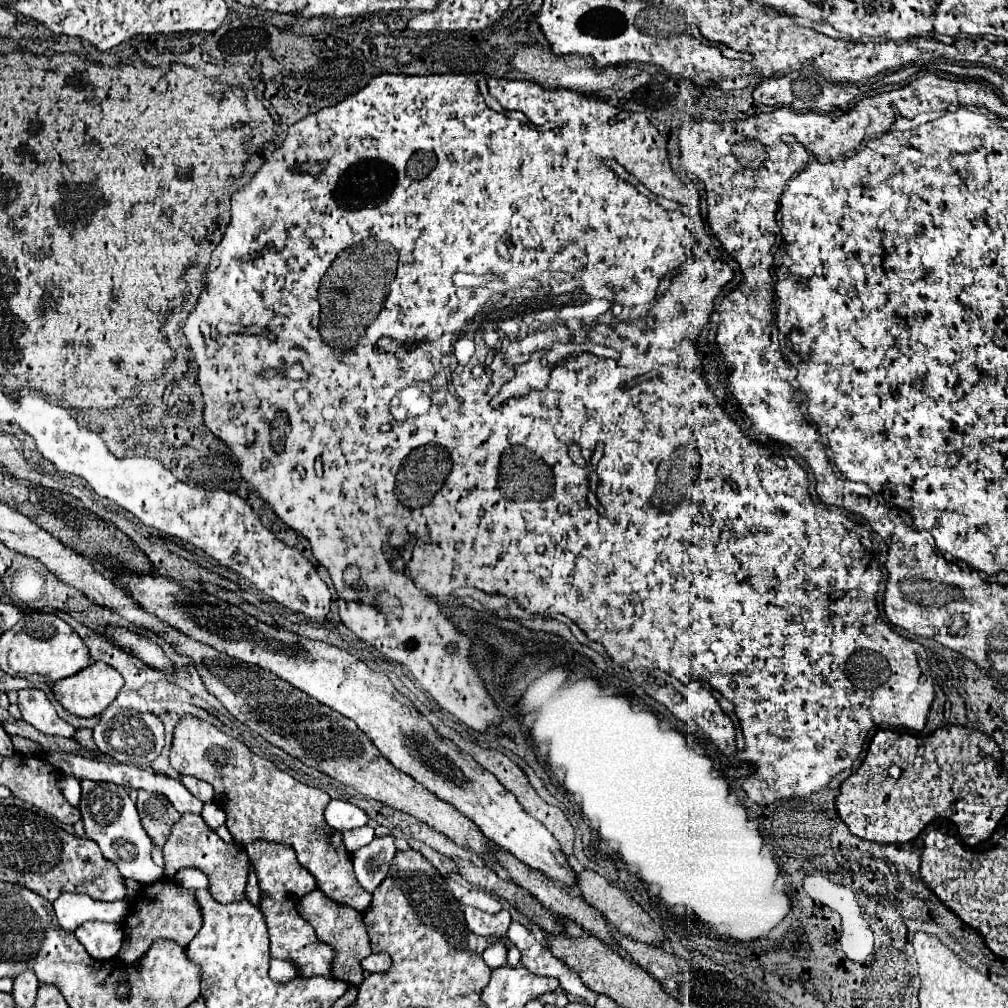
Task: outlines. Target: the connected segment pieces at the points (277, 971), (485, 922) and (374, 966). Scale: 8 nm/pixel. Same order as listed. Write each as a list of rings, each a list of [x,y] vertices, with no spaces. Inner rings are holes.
[[[271,960],[271,970],[269,970],[269,976],[275,980],[275,982],[289,982],[293,978],[299,976],[299,966],[291,960]]]
[[[465,906],[465,920],[469,928],[479,936],[505,936],[511,924],[511,916],[507,910],[501,910],[499,914],[487,914],[471,906]]]
[[[385,952],[369,954],[367,958],[361,960],[361,966],[363,966],[363,970],[367,970],[367,972],[385,972],[385,970],[391,966],[391,958],[389,958]]]

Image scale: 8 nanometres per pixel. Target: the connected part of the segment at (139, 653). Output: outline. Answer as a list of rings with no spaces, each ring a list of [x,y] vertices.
[[[115,628],[115,634],[111,634],[111,636],[117,642],[131,648],[131,652],[139,660],[143,660],[145,664],[155,666],[155,668],[159,668],[163,672],[175,672],[173,664],[167,660],[167,656],[163,656],[163,650],[157,644],[153,644],[151,640],[147,640],[145,636],[137,636],[137,634],[133,634],[129,630],[123,630],[123,628]]]

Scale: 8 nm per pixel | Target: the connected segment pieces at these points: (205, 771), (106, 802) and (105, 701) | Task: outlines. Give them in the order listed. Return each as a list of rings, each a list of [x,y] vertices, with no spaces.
[[[185,714],[175,726],[173,744],[171,744],[171,752],[169,752],[169,762],[179,774],[195,776],[195,778],[205,780],[205,782],[209,782],[213,786],[213,790],[215,790],[215,798],[213,800],[227,814],[225,826],[231,832],[231,836],[235,840],[239,840],[241,846],[247,846],[247,844],[257,842],[257,840],[287,844],[287,846],[291,846],[297,852],[299,864],[303,868],[307,868],[315,876],[317,888],[321,888],[331,900],[335,900],[335,902],[339,902],[343,906],[351,906],[357,912],[363,912],[367,908],[367,904],[371,904],[371,894],[367,890],[363,890],[359,886],[357,878],[355,878],[351,854],[343,846],[341,832],[331,828],[331,826],[327,826],[327,822],[323,818],[325,806],[331,800],[327,792],[297,782],[287,772],[281,772],[269,760],[263,760],[257,754],[253,754],[243,742],[231,738],[229,734],[217,730],[213,724],[209,724],[205,720],[199,720],[195,716],[191,716],[191,714]]]
[[[81,780],[79,810],[83,816],[87,838],[97,842],[97,846],[101,848],[101,854],[119,868],[123,878],[149,880],[149,882],[163,878],[163,870],[159,866],[155,866],[155,862],[151,860],[153,842],[147,836],[147,832],[143,830],[137,808],[131,802],[131,798],[123,786],[115,786],[115,784],[107,784],[107,782]]]
[[[93,662],[81,672],[77,672],[75,676],[57,680],[53,684],[53,696],[67,712],[81,718],[93,718],[93,716],[99,716],[115,700],[121,686],[123,686],[123,676],[119,676],[119,672],[115,672],[109,664]]]

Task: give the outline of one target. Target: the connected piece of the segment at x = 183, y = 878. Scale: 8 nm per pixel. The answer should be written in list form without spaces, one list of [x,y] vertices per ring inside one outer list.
[[[183,868],[183,870],[179,870],[179,872],[173,876],[173,880],[175,880],[179,886],[187,888],[187,890],[191,890],[191,884],[195,884],[195,890],[199,890],[199,888],[209,888],[209,878],[207,878],[201,870]]]

